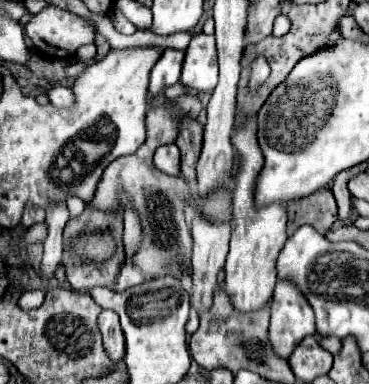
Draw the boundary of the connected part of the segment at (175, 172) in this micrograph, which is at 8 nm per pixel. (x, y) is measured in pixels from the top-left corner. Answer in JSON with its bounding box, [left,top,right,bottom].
[155,144,179,176]

